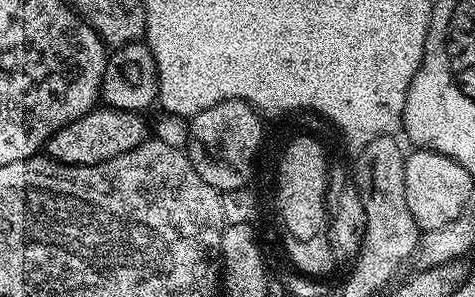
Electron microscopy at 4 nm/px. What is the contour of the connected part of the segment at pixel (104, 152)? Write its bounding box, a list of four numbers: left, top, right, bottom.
[44,105,148,167]

